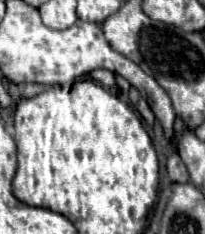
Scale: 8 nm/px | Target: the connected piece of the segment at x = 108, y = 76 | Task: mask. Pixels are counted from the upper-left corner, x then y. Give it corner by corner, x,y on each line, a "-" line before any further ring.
94,69
94,71
90,71
88,75
90,75
90,79
102,83
104,87
112,87
112,85
116,85
116,81
114,81
114,73
108,71
108,69

